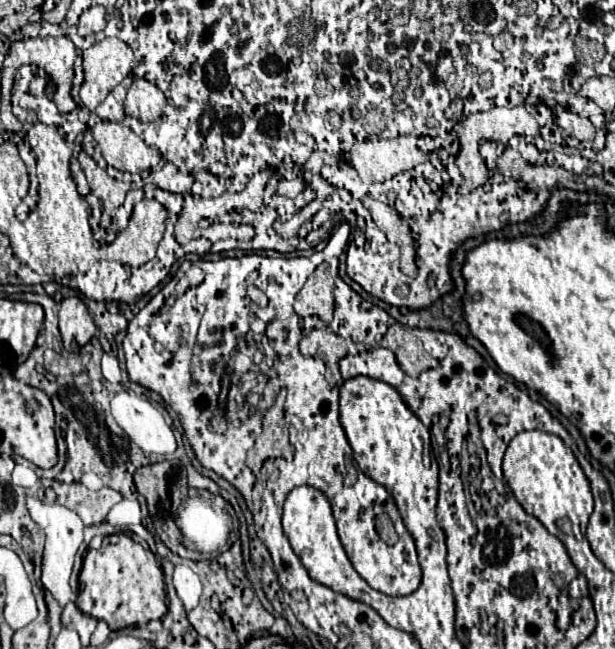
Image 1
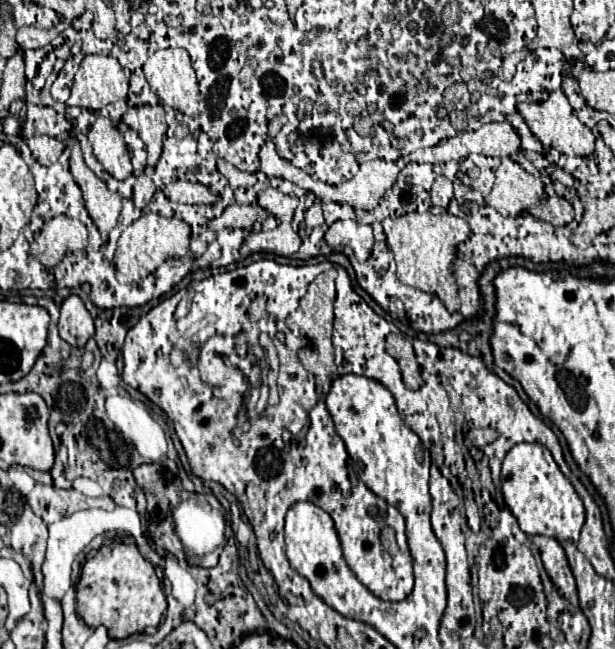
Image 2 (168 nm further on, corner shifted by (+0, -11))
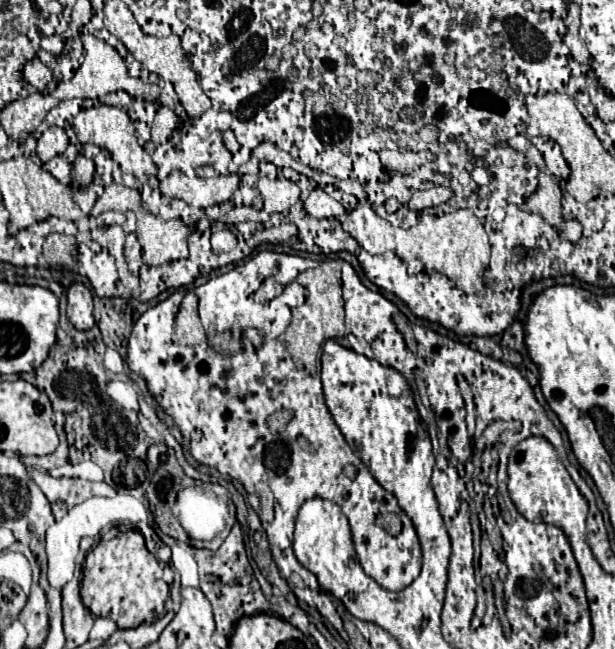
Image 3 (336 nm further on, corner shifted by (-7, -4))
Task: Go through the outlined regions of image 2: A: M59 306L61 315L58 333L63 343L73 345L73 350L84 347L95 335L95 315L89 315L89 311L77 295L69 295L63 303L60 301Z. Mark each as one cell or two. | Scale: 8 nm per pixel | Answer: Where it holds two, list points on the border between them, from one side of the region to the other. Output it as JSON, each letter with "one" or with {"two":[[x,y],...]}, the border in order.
{"A":"one"}

